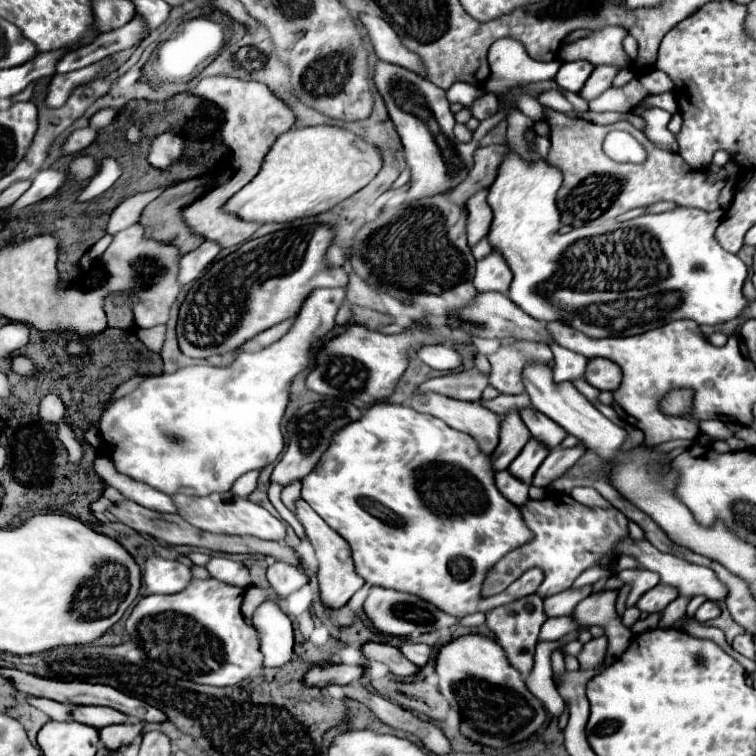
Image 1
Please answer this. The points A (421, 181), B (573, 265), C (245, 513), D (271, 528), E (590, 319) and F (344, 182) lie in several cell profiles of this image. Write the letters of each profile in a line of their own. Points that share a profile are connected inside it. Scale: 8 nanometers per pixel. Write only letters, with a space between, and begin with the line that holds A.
A
B E
C D
F

